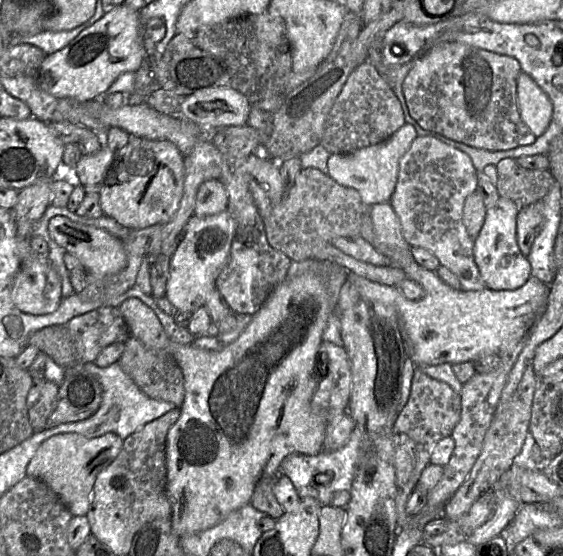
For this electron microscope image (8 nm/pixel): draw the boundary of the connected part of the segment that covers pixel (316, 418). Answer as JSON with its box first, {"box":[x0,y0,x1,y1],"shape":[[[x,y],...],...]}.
{"box":[118,260,349,537],"shape":[[[318,260],[318,263],[316,263],[310,271],[291,279],[285,279],[274,290],[262,307],[253,315],[250,323],[240,336],[234,342],[217,351],[201,349],[192,343],[181,344],[172,341],[165,333],[159,318],[153,309],[136,297],[126,299],[118,306],[128,326],[130,335],[141,341],[148,348],[164,350],[170,353],[176,359],[183,372],[185,397],[180,406],[180,417],[169,429],[166,443],[166,492],[171,504],[170,519],[172,528],[179,537],[191,535],[214,527],[223,521],[232,511],[251,503],[251,497],[257,486],[265,479],[278,475],[281,462],[288,455],[316,455],[323,450],[323,441],[328,423],[323,412],[312,408],[311,400],[320,379],[317,363],[318,351],[323,341],[323,333],[327,328],[329,319],[335,313],[339,293],[343,284],[347,282],[348,273],[349,271],[338,264]]]}

